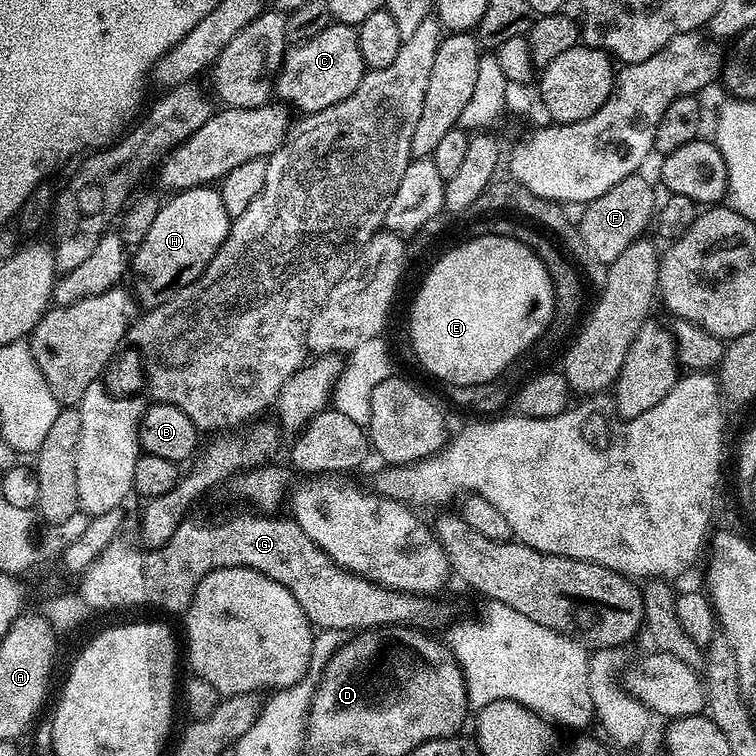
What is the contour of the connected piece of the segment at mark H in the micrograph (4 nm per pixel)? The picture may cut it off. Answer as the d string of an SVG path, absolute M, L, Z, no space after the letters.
M215 187L187 188L185 192L175 193L167 198L169 200L165 204L161 203L157 207L154 222L150 222L144 237L140 239L139 244L135 245L134 255L130 260L130 280L132 276L130 288L145 309L158 307L178 290L197 280L222 246L222 242L226 242L230 227L230 218L226 214L226 208L222 206L222 198Z

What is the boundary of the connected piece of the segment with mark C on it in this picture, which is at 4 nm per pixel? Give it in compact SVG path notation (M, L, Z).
M333 22L322 34L314 34L314 38L291 45L285 51L284 61L274 77L274 96L281 105L292 110L297 108L300 114L326 110L326 106L334 106L354 94L365 71L356 28Z

